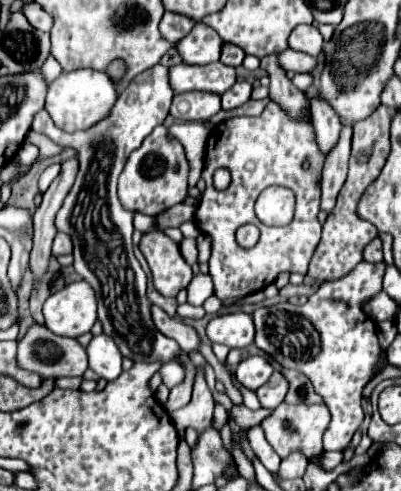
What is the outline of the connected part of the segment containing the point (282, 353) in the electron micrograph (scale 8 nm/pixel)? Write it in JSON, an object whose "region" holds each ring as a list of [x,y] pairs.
{"region":[[[362,261],[346,277],[322,283],[304,305],[292,305],[286,301],[274,307],[256,309],[252,315],[254,323],[262,323],[262,333],[258,329],[256,335],[256,343],[262,345],[262,351],[284,369],[304,373],[330,409],[332,421],[324,435],[326,451],[344,451],[364,419],[362,389],[374,377],[382,349],[376,323],[366,317],[362,305],[368,297],[382,291],[384,271],[384,263]]]}

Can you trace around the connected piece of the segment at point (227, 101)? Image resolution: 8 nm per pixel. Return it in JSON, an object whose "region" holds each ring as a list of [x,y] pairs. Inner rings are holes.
{"region":[[[236,81],[234,87],[230,87],[224,95],[222,95],[222,109],[236,109],[240,105],[244,105],[250,99],[252,93],[252,85],[248,81]]]}

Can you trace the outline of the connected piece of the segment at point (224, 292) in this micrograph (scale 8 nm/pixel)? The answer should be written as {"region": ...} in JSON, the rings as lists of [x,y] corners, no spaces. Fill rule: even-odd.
{"region":[[[270,101],[264,107],[264,113],[260,117],[232,117],[220,125],[216,125],[208,137],[206,143],[206,165],[202,169],[202,179],[206,181],[206,189],[202,193],[202,199],[196,207],[194,223],[196,227],[212,239],[212,255],[210,255],[210,277],[214,281],[214,295],[218,299],[232,299],[232,297],[246,297],[250,293],[256,293],[264,289],[266,285],[274,283],[274,279],[280,273],[302,273],[306,275],[308,263],[314,255],[314,249],[318,247],[320,241],[320,221],[318,221],[318,211],[320,211],[320,181],[322,181],[322,165],[324,165],[326,155],[320,153],[318,143],[314,141],[314,127],[310,123],[300,123],[294,121],[286,111],[282,111],[280,105],[274,105]],[[304,161],[310,163],[308,169],[304,169]],[[218,167],[226,167],[232,173],[232,183],[228,189],[218,191],[212,185],[212,173]],[[270,185],[282,185],[292,189],[298,195],[296,203],[296,213],[290,225],[286,227],[268,227],[260,223],[260,219],[254,213],[254,203],[262,189]],[[254,223],[260,229],[260,241],[252,249],[244,249],[236,243],[236,229],[240,225]]]}

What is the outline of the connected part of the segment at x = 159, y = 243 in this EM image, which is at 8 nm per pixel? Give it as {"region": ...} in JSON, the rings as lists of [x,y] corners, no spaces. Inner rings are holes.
{"region":[[[146,233],[139,243],[139,249],[150,265],[154,287],[158,287],[158,293],[162,293],[164,297],[176,297],[180,289],[188,287],[192,269],[180,255],[178,243],[162,233]]]}

